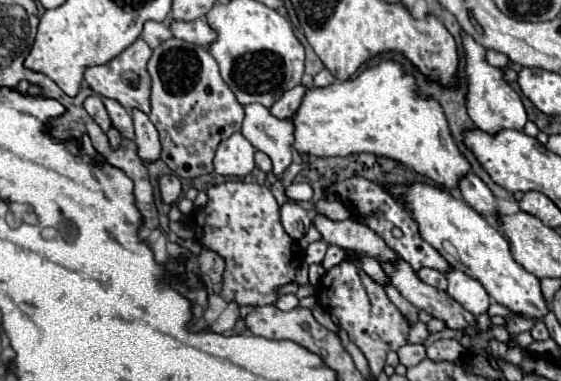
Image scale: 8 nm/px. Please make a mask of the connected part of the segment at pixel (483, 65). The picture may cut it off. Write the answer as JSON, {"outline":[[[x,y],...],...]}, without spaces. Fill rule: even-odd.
{"outline":[[[463,34],[463,48],[465,48],[465,58],[467,58],[465,72],[467,72],[467,82],[469,82],[467,112],[473,124],[491,136],[507,128],[523,130],[523,126],[527,124],[527,112],[523,108],[519,94],[503,80],[503,74],[499,68],[493,68],[485,62],[485,48],[467,34]]]}

